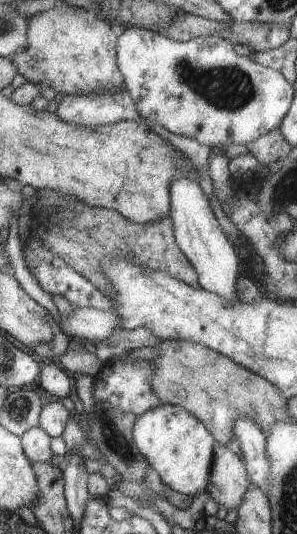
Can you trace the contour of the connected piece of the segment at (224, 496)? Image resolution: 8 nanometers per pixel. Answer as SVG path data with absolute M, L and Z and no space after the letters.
M232 440L228 446L217 444L217 458L210 475L207 492L220 506L221 512L242 506L249 491L250 474L239 440Z

